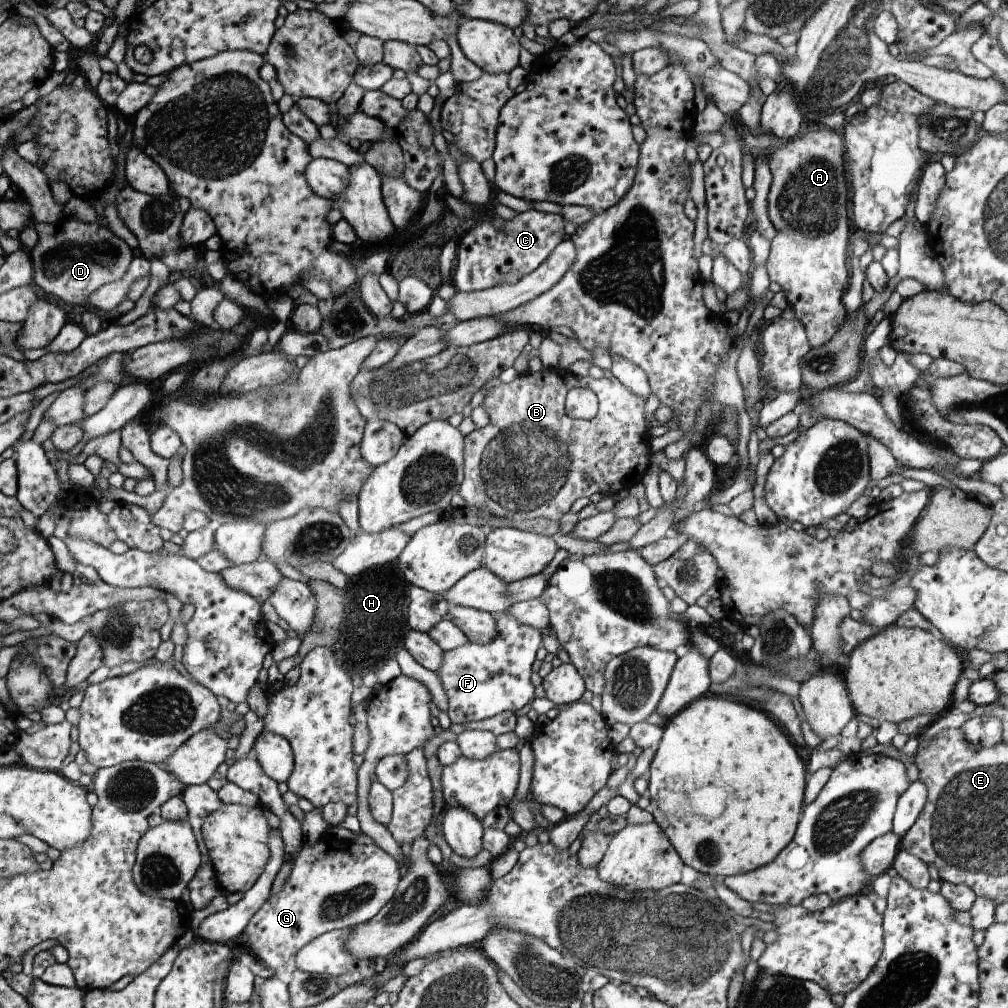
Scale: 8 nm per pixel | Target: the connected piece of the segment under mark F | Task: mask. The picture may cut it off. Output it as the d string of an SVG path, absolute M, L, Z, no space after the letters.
M504 612L497 615L495 624L497 634L490 643L480 645L469 641L455 650L443 652L443 664L437 673L448 695L447 716L452 723L464 725L501 712L516 713L534 700L530 676L536 652L543 646L540 630Z

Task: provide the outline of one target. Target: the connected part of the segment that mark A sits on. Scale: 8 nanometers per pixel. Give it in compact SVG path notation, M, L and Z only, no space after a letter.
M822 128L816 132L808 132L803 138L776 145L767 154L773 177L767 199L768 217L776 230L766 264L768 276L771 282L778 283L784 291L789 306L796 313L796 319L804 326L811 348L829 342L845 322L848 314L842 302L842 296L850 285L846 270L850 238L850 182L844 144L841 131Z

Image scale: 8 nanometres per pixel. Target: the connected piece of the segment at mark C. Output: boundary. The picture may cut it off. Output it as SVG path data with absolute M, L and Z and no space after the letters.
M534 209L516 214L512 220L504 222L500 228L496 228L492 222L482 222L482 224L474 226L458 243L449 282L456 288L456 292L472 293L498 287L513 271L522 277L527 276L536 271L553 254L553 251L569 238L565 232L565 225L561 215L545 214Z

